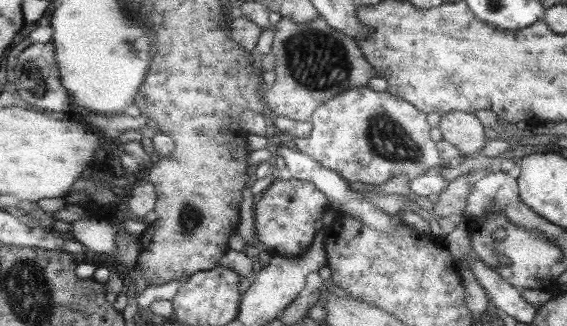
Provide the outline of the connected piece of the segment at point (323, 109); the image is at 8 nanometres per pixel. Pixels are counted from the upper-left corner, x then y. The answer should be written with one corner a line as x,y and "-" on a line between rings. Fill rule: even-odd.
366,86
342,92
322,103
310,121
310,137
295,139
298,151
336,171
349,183
384,184
384,158
388,160
388,180
402,174
416,179
449,165
436,142
430,140
426,114
388,91
374,91

